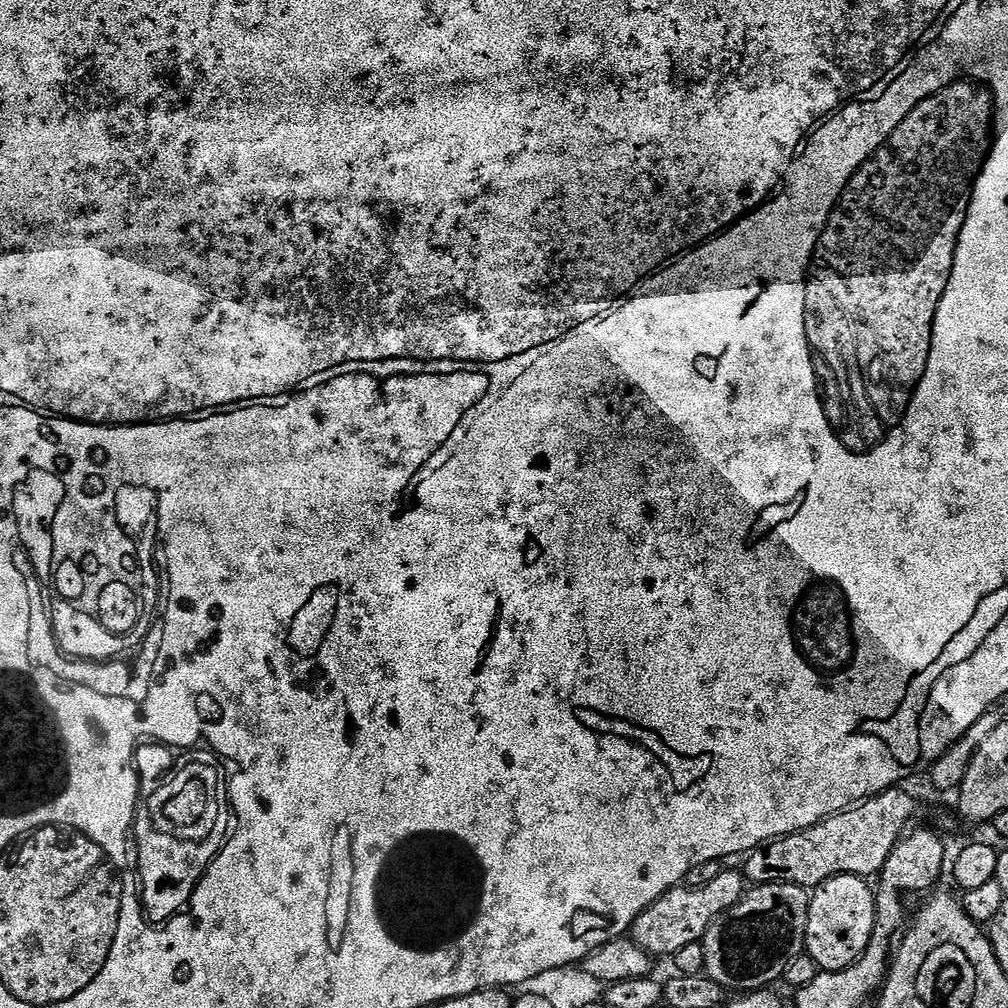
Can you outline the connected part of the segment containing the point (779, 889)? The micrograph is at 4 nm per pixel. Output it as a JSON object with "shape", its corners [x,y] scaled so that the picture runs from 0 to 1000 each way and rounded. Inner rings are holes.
{"shape":[[[755,877],[743,880],[737,891],[727,901],[717,905],[700,923],[696,934],[700,946],[698,964],[708,974],[712,974],[712,978],[726,986],[752,984],[766,978],[769,972],[773,973],[777,969],[784,950],[798,944],[803,892],[803,886],[791,877]]]}

